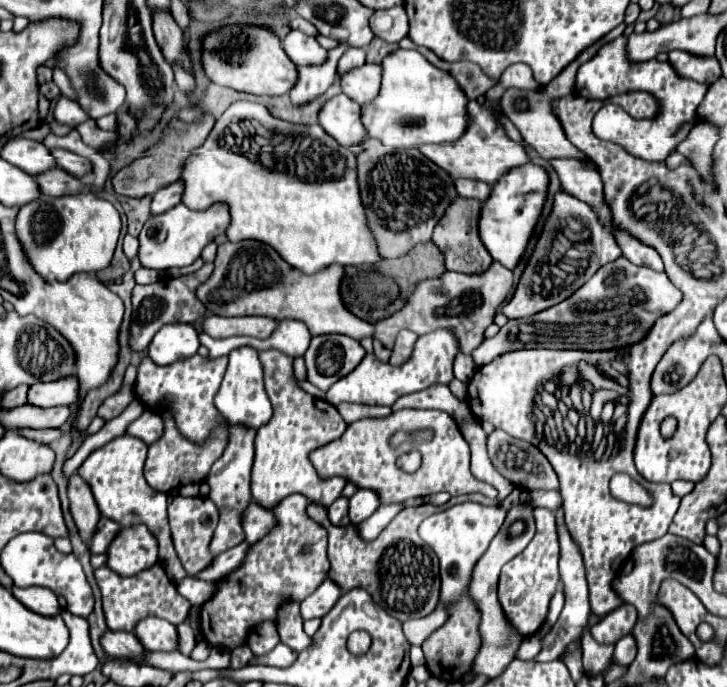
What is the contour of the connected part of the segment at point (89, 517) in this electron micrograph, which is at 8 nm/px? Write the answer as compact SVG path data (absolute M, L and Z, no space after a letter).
M73 474L67 484L67 494L69 494L69 502L71 502L71 514L79 528L79 534L85 540L85 544L89 544L95 524L101 518L99 508L93 500L91 488L79 474Z

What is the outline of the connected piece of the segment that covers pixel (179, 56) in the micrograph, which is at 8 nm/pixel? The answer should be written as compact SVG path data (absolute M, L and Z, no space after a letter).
M169 8L153 10L153 34L167 62L181 62L187 72L191 72L191 62L183 50L183 32L173 20Z

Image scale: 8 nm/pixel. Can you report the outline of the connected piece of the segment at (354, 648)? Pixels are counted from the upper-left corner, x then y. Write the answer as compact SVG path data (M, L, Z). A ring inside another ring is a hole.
M359 630L359 632L353 632L349 636L347 648L349 648L351 654L365 654L369 650L369 646L371 646L371 636L367 632Z

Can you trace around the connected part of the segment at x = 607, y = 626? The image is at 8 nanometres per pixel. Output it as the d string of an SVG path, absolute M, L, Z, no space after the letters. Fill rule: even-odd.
M623 604L619 608L615 608L613 612L605 614L595 626L591 626L591 634L595 636L595 640L603 642L603 644L615 644L617 640L621 640L623 636L627 636L631 632L631 628L635 626L637 620L637 612L635 606L631 604Z

